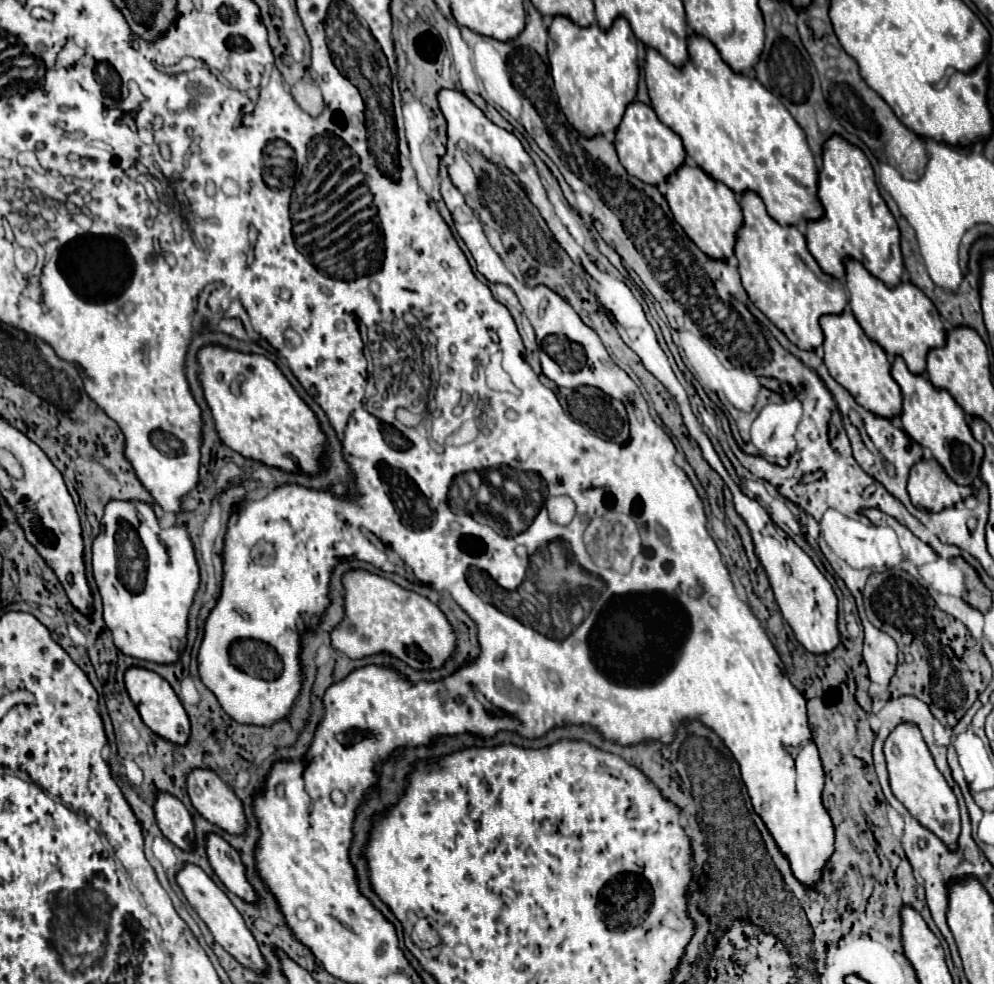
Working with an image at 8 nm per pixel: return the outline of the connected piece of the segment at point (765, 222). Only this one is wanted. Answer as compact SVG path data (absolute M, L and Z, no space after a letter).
M754 192L740 196L744 226L738 230L736 258L744 290L752 304L764 312L776 328L800 350L816 350L824 342L820 316L842 314L848 304L848 292L842 280L820 270L806 248L806 238L796 226L780 226L766 212L764 202Z

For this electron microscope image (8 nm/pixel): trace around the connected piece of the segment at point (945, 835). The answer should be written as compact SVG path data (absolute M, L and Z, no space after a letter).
M898 726L892 730L884 744L884 754L888 762L888 772L890 772L890 786L894 796L908 808L908 812L930 832L934 832L944 846L954 852L958 846L958 836L960 836L960 812L958 812L958 802L950 786L946 784L944 776L940 770L934 766L932 754L922 740L922 734L916 726Z

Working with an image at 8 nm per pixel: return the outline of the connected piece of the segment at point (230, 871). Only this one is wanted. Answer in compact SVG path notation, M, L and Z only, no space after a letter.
M206 834L206 856L216 876L230 892L234 892L246 902L254 902L254 898L258 898L246 880L244 866L238 858L238 852L222 836Z

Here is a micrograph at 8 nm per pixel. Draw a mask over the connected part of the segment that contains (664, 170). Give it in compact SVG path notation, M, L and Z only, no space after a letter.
M632 102L626 108L626 114L616 130L614 146L616 146L616 152L618 152L622 166L632 176L636 176L644 184L652 184L652 186L658 186L670 174L674 174L684 164L684 158L686 158L680 136L674 134L666 124L662 124L658 120L656 112L642 102Z

